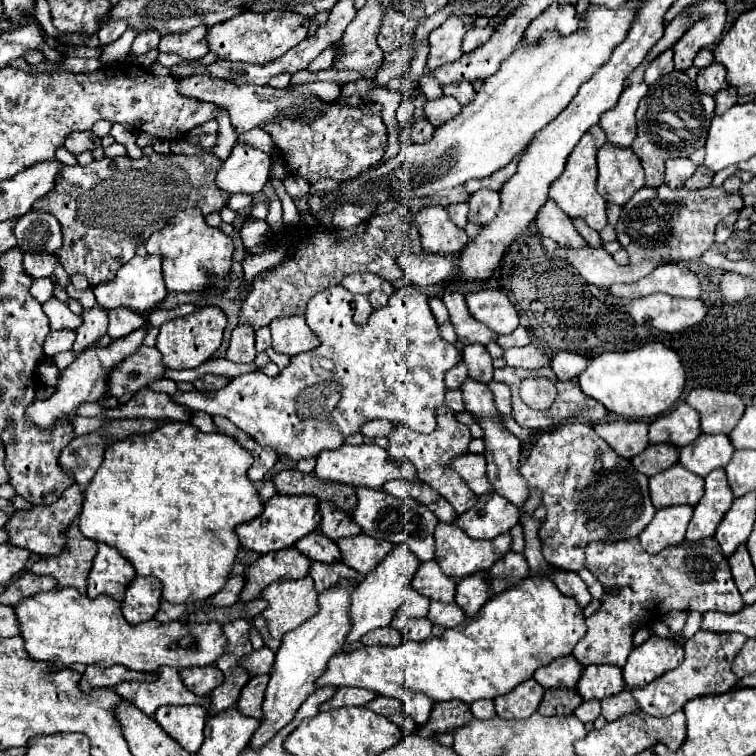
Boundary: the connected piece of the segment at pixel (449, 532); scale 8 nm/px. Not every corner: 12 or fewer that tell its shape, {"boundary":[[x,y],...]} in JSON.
{"boundary":[[438,522],[434,560],[456,580],[510,552],[508,532],[474,540]]}

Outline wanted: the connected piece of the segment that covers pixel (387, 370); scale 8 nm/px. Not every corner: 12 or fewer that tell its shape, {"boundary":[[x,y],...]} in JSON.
{"boundary":[[412,284],[362,326],[326,288],[322,342],[274,378],[176,392],[296,462],[376,418],[436,428],[462,356]]}

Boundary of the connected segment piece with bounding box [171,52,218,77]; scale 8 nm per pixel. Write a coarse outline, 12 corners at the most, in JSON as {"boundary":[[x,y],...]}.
{"boundary":[[209,52],[185,66],[174,65],[171,74],[192,76],[215,62],[218,56]]}

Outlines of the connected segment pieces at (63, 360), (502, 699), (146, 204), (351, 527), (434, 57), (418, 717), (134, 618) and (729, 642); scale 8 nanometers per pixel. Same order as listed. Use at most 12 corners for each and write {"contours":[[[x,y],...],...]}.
{"contours":[[[73,350],[53,357],[57,368],[66,369],[76,358]],[[534,678],[494,698],[504,720],[536,712],[544,688]],[[154,152],[66,166],[54,214],[70,276],[116,272],[176,212],[220,212],[222,160]],[[320,500],[318,528],[330,540],[360,534],[348,512]],[[450,16],[428,36],[428,68],[462,56],[468,26]],[[420,694],[422,702],[406,712],[418,726],[430,718],[432,700]],[[136,576],[122,600],[130,624],[154,618],[160,582]],[[698,630],[682,666],[630,688],[642,712],[666,718],[696,696],[724,694],[744,634]]]}

